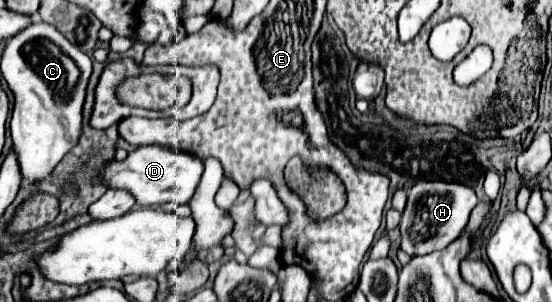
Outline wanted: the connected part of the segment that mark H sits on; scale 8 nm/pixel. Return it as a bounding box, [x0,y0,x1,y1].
[400,182,478,256]

